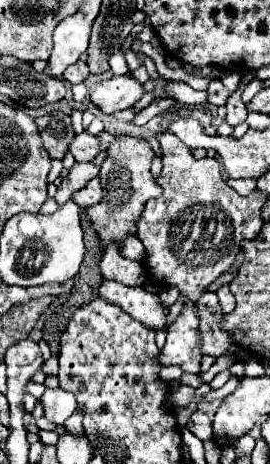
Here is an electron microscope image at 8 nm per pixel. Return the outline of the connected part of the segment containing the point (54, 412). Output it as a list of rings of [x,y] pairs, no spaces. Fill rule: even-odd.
[[[62,387],[46,389],[42,395],[42,405],[44,405],[44,415],[56,425],[64,425],[64,421],[76,411],[76,399]]]

